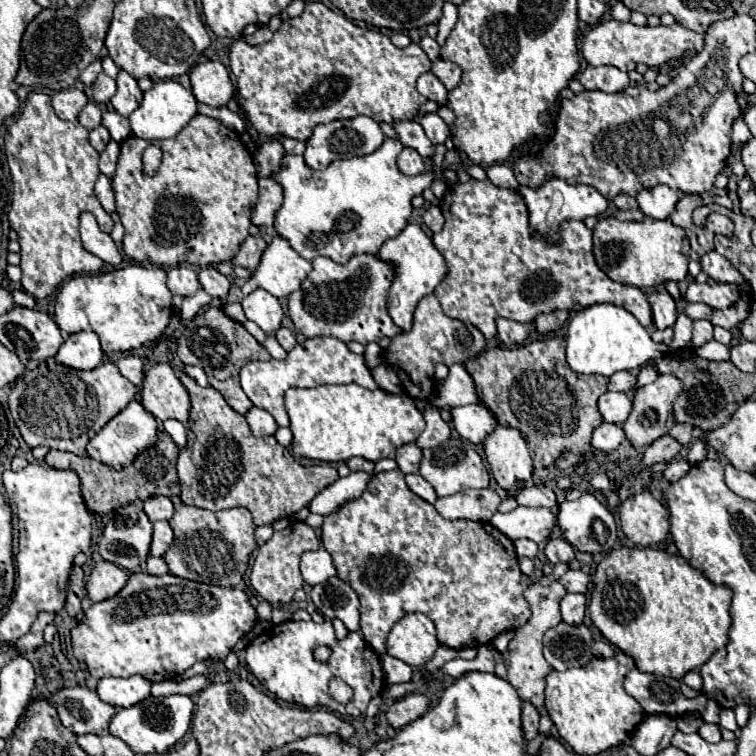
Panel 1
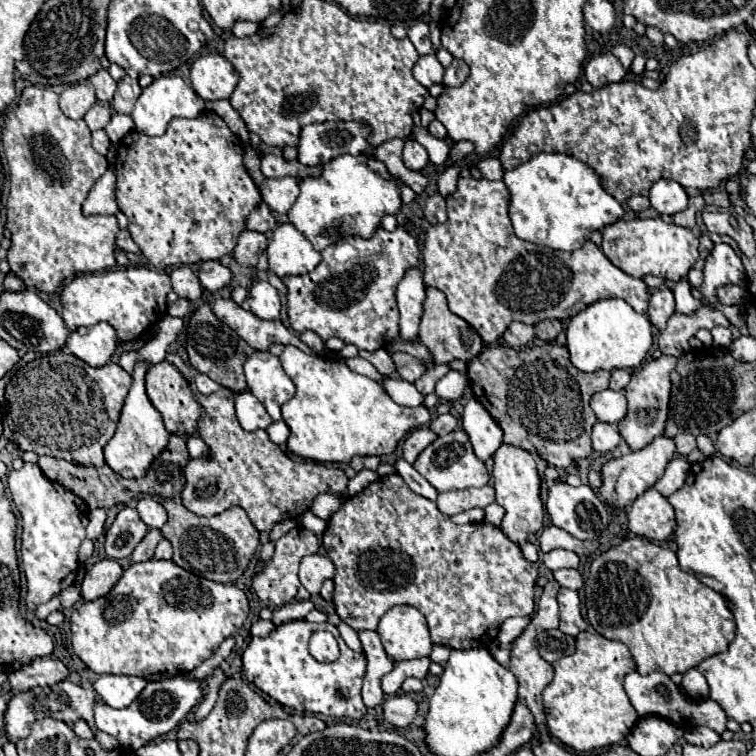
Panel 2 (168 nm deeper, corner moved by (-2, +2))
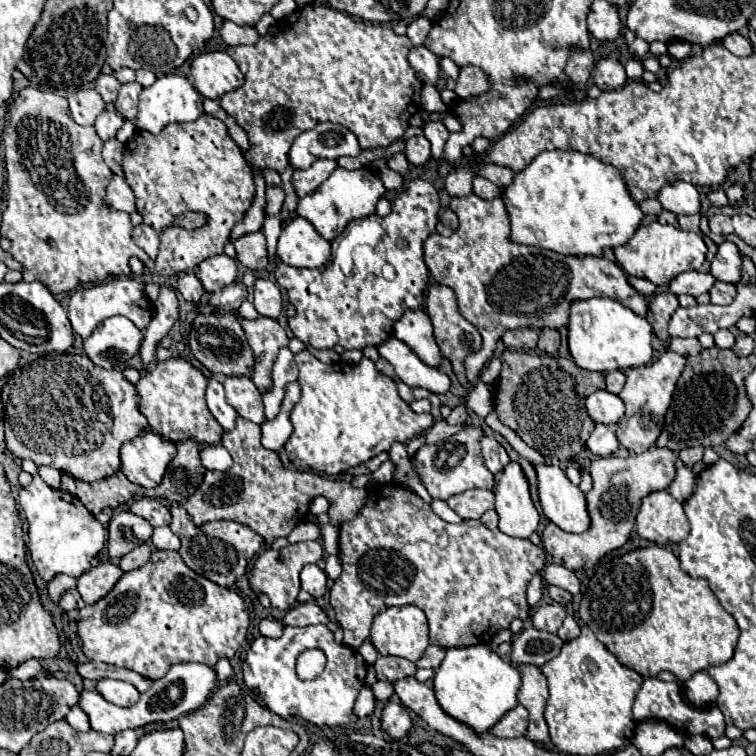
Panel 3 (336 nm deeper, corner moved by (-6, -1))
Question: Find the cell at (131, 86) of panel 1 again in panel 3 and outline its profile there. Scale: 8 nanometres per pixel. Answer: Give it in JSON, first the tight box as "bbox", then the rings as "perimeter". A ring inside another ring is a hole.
{"bbox":[114,82,142,120],"perimeter":[[[128,82],[128,84],[122,84],[122,88],[118,92],[118,98],[116,98],[114,106],[128,120],[136,118],[136,104],[138,104],[140,90],[142,90],[142,86],[138,82]]]}

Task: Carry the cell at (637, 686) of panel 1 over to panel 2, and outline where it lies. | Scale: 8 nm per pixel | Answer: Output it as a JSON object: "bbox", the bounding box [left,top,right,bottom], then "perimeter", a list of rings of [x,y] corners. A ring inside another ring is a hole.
{"bbox":[624,671,726,733],"perimeter":[[[654,671],[654,673],[648,673],[648,675],[640,675],[640,673],[630,673],[626,675],[624,679],[624,689],[626,689],[626,695],[630,699],[630,703],[634,705],[636,713],[640,717],[644,715],[658,715],[658,717],[666,717],[670,723],[682,727],[682,729],[690,729],[690,727],[698,727],[698,725],[706,725],[710,729],[714,729],[716,733],[724,733],[726,731],[726,713],[722,711],[722,707],[712,701],[712,699],[704,699],[704,701],[690,701],[678,685],[674,685],[670,681],[670,677],[662,671]]]}

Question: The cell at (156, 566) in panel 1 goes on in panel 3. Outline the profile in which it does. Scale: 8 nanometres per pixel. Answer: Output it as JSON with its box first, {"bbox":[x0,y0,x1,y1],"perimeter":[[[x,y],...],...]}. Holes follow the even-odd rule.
{"bbox":[152,526,180,550],"perimeter":[[[168,526],[154,528],[152,544],[158,550],[180,550],[180,540],[178,540],[176,534],[172,534],[172,530]]]}

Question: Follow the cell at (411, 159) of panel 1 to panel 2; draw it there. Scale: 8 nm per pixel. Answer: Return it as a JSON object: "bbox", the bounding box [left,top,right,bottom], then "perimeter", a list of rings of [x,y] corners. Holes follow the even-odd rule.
{"bbox":[402,139,428,171],"perimeter":[[[406,139],[406,145],[404,145],[404,153],[402,153],[402,159],[404,159],[404,165],[412,171],[420,171],[426,163],[428,163],[428,153],[426,149],[414,141],[414,139]]]}

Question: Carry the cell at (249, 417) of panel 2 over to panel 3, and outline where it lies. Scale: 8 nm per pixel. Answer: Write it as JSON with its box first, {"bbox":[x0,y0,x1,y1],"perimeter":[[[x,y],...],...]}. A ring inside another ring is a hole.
{"bbox":[224,376,264,424],"perimeter":[[[228,376],[224,380],[224,390],[226,390],[226,400],[228,404],[244,418],[254,424],[264,424],[264,406],[262,406],[262,396],[254,382],[250,378],[236,378]]]}

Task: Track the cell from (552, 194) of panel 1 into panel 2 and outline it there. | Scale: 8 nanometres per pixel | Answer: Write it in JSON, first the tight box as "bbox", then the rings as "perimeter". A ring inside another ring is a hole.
{"bbox":[506,153,624,251],"perimeter":[[[538,153],[520,167],[506,171],[510,219],[514,233],[530,243],[558,251],[580,249],[594,231],[624,217],[622,205],[602,187],[600,175],[586,163],[564,153]]]}

